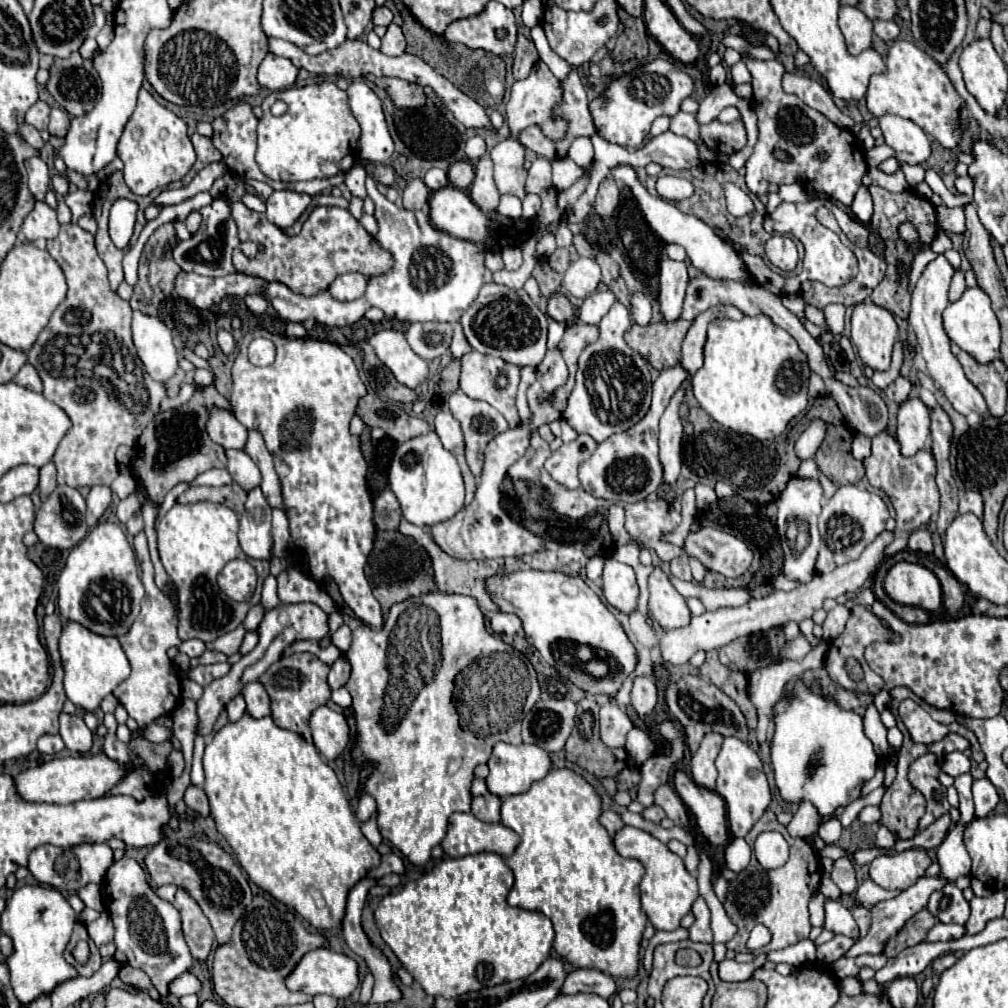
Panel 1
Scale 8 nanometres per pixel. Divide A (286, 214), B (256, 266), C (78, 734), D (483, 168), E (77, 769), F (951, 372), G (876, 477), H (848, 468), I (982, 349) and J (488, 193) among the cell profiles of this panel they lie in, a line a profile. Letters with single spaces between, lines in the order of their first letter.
A
B
C
D J
E
F
G
H
I

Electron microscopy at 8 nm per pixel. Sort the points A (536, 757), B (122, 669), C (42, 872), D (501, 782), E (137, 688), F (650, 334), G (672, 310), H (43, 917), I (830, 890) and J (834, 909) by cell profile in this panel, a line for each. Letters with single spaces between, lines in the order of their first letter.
A D
B
C
E
F
G
H
I
J

